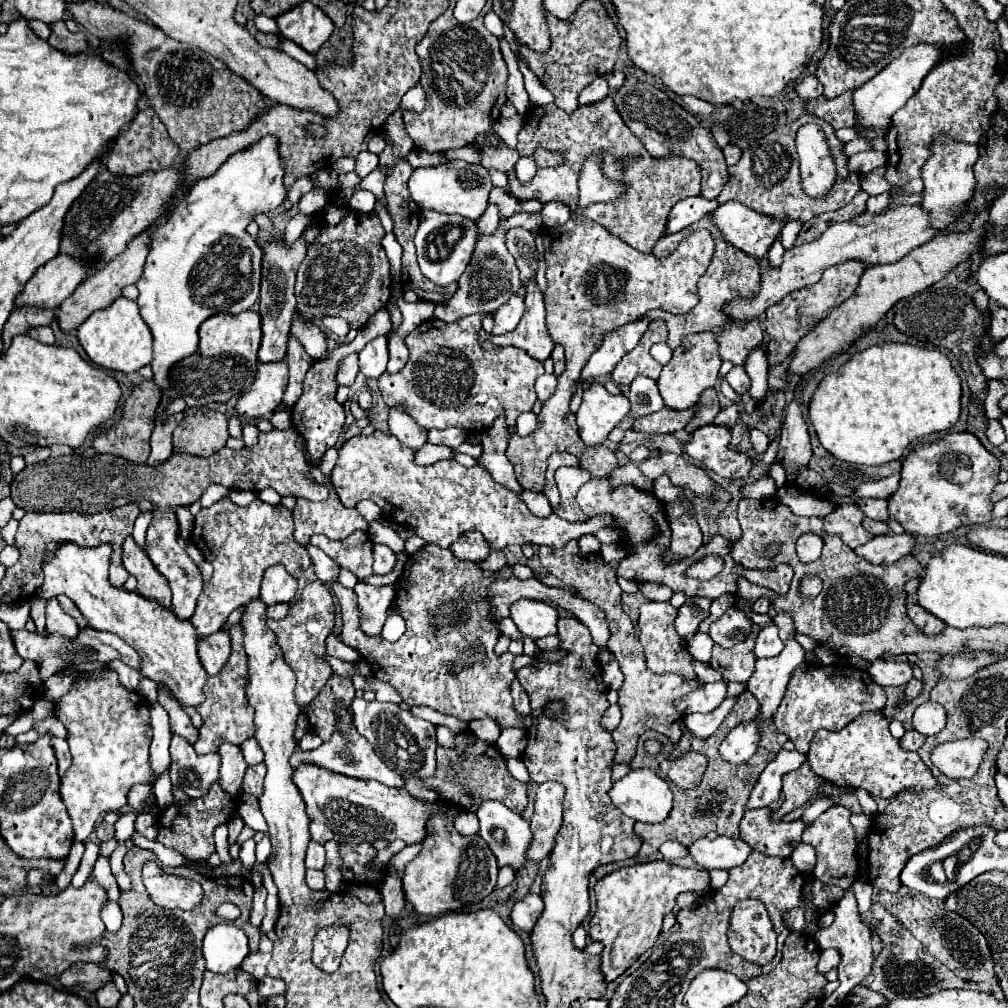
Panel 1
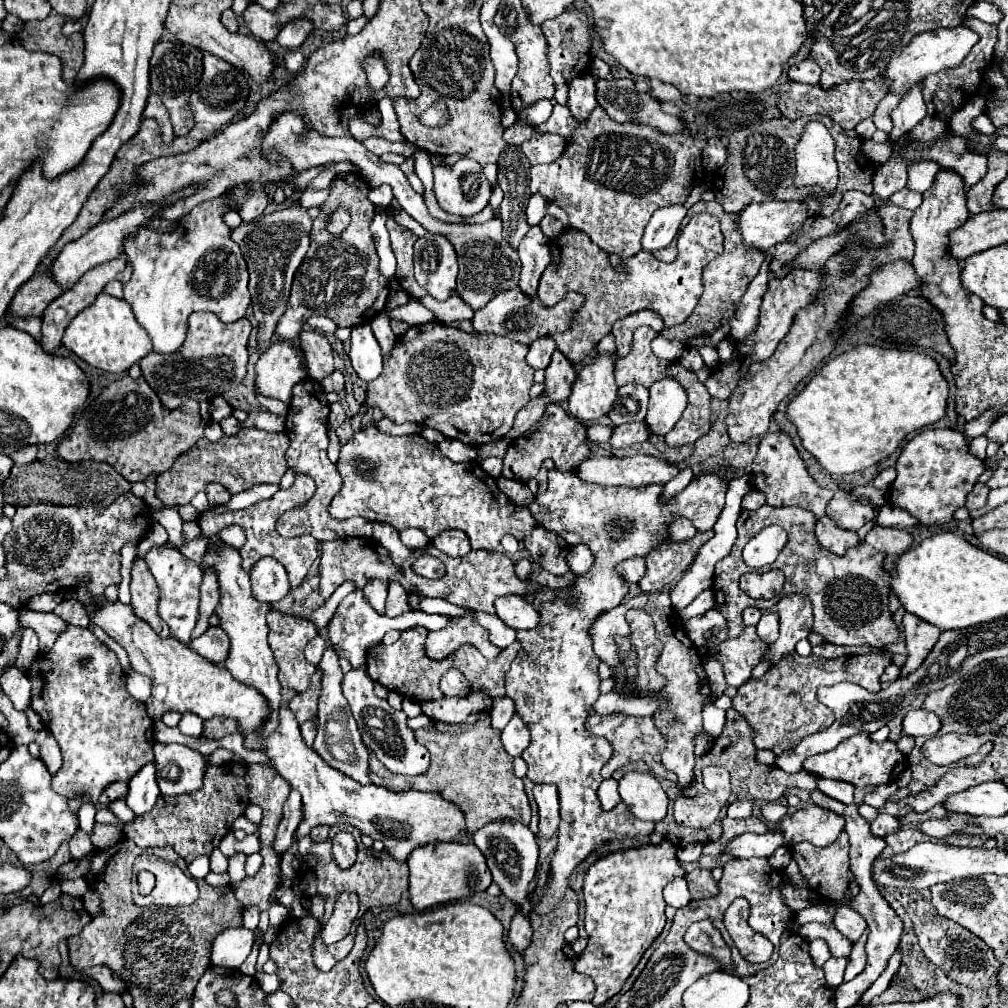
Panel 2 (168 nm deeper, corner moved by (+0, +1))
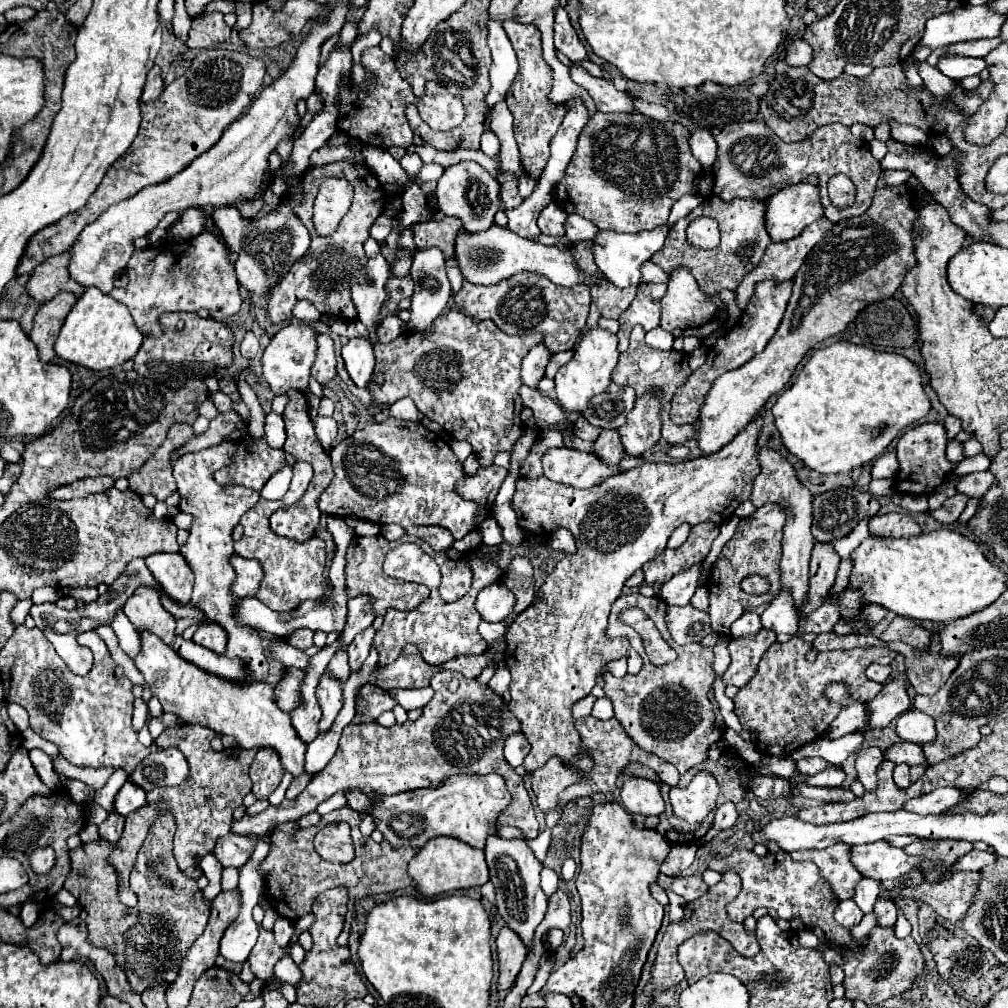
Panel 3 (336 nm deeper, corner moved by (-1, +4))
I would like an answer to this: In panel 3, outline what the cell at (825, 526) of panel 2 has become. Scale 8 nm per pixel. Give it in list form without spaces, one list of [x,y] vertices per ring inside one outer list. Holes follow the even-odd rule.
[[[816,542],[812,550],[812,562],[810,562],[810,592],[808,592],[808,602],[802,608],[802,616],[808,612],[820,608],[822,596],[828,594],[828,590],[834,586],[836,572],[840,566],[838,554],[830,550],[832,542]]]

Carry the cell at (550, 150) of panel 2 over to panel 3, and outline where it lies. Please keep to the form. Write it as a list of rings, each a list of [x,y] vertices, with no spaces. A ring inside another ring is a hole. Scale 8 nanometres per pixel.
[[[506,20],[504,30],[516,50],[520,70],[506,94],[506,104],[514,116],[514,138],[518,142],[518,150],[522,154],[522,164],[526,172],[532,178],[540,178],[546,158],[550,158],[550,138],[554,138],[566,106],[554,104],[548,100],[548,92],[552,88],[552,68],[542,58],[542,42],[540,42],[540,30],[530,24],[520,24],[514,20]]]

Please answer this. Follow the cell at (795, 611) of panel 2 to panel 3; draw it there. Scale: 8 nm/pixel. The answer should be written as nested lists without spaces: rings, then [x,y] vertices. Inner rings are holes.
[[[760,448],[758,450],[760,460],[760,474],[754,478],[754,490],[750,496],[750,502],[754,506],[764,506],[768,502],[778,502],[786,508],[786,526],[784,526],[784,538],[782,538],[782,590],[790,590],[790,596],[794,598],[796,610],[800,612],[802,602],[806,602],[806,594],[810,588],[808,574],[810,574],[810,552],[814,546],[814,536],[810,534],[812,526],[812,500],[814,494],[796,478],[794,466],[772,448]]]

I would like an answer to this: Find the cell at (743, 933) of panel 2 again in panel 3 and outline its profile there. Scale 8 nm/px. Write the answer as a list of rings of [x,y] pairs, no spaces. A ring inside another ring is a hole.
[[[734,850],[726,858],[712,858],[710,869],[721,874],[726,870],[736,870],[742,878],[738,900],[730,902],[726,910],[732,922],[744,922],[744,918],[752,916],[752,912],[760,906],[778,912],[778,916],[784,920],[800,916],[806,928],[820,936],[822,946],[818,950],[824,954],[826,962],[842,966],[846,974],[846,998],[850,1000],[862,1000],[868,1006],[880,1006],[886,998],[906,992],[924,968],[924,958],[918,944],[912,940],[912,936],[898,940],[894,936],[894,928],[872,928],[868,938],[864,938],[862,942],[854,940],[850,932],[834,920],[838,898],[832,888],[820,878],[818,866],[814,864],[794,862],[788,852],[768,854],[760,858],[748,850]]]

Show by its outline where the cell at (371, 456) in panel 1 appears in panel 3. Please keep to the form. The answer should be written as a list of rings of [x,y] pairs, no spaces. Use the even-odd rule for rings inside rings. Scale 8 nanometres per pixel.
[[[390,418],[386,422],[370,422],[362,430],[356,430],[338,446],[334,446],[330,458],[332,458],[336,478],[318,500],[320,510],[328,516],[340,516],[340,518],[354,516],[354,518],[370,520],[380,526],[394,522],[404,528],[432,524],[450,530],[456,540],[464,538],[468,532],[478,528],[478,524],[474,522],[474,518],[478,518],[480,514],[478,502],[470,502],[458,496],[458,492],[454,490],[456,482],[468,478],[462,470],[462,462],[454,458],[444,438],[432,434],[420,422],[404,422],[396,418]]]

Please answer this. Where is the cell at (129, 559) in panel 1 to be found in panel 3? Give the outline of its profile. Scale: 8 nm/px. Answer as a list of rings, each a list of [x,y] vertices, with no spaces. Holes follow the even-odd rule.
[[[142,586],[136,590],[124,606],[124,614],[136,626],[136,630],[150,630],[162,642],[172,644],[176,620],[162,610],[162,602],[158,602],[158,592],[150,590],[150,586]]]

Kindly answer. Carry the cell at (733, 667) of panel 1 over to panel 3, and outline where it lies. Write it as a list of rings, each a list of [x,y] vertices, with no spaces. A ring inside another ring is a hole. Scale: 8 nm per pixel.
[[[762,628],[758,634],[750,638],[730,638],[728,640],[728,652],[732,656],[732,664],[728,672],[724,674],[724,684],[732,686],[746,686],[750,678],[756,674],[758,662],[762,654],[776,642],[776,634],[772,630]]]

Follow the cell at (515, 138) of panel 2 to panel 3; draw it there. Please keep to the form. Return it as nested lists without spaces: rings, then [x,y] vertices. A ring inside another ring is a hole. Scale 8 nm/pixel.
[[[596,112],[590,122],[584,126],[582,134],[580,134],[580,140],[578,140],[578,148],[568,164],[568,170],[562,178],[562,182],[558,182],[558,186],[554,188],[554,202],[558,202],[558,206],[566,204],[566,210],[568,212],[576,212],[580,214],[582,218],[594,222],[600,230],[614,230],[614,232],[642,232],[642,230],[652,230],[660,224],[666,224],[668,222],[668,216],[670,216],[670,208],[674,206],[674,202],[684,196],[684,194],[698,194],[698,182],[700,182],[700,172],[702,172],[702,166],[698,164],[698,160],[692,156],[690,152],[690,132],[682,126],[682,124],[676,124],[676,122],[656,122],[644,114],[604,114],[604,112]]]

